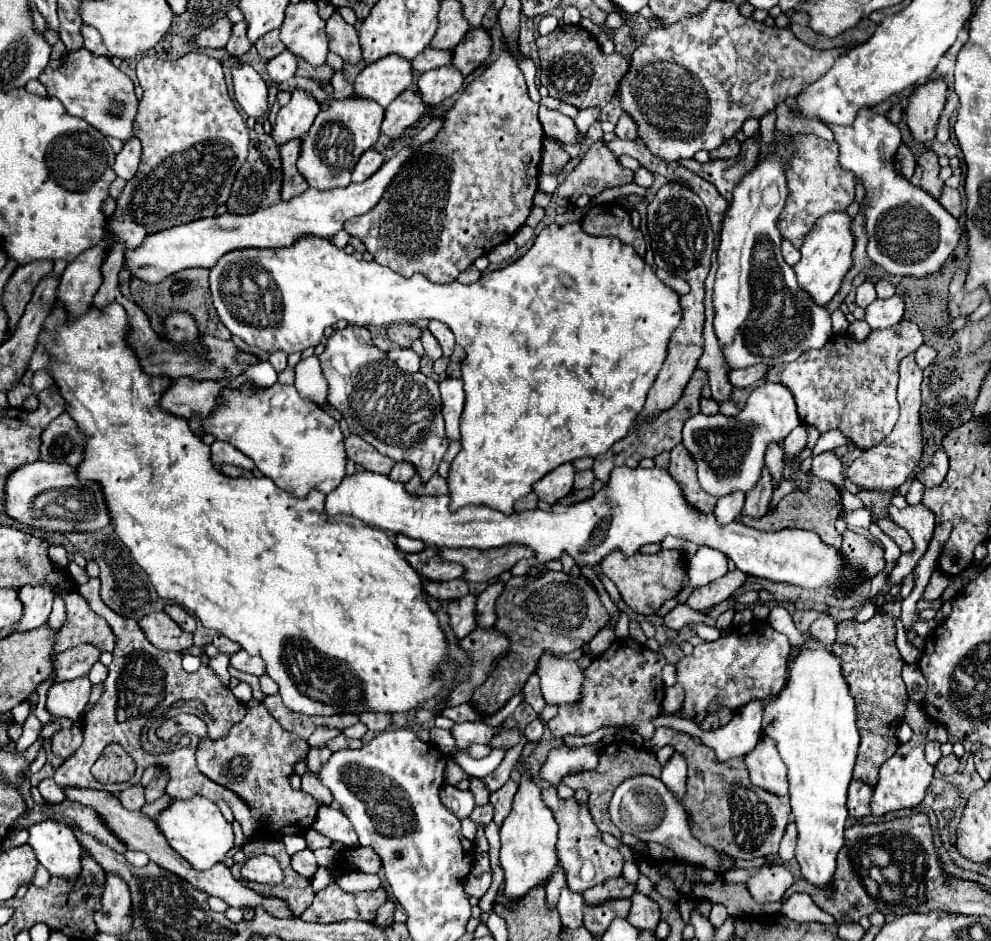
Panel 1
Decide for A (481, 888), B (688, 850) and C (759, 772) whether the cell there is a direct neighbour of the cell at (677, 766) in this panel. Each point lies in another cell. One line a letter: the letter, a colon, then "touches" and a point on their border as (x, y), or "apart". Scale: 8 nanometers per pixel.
A: apart
B: touches (670, 790)
C: apart

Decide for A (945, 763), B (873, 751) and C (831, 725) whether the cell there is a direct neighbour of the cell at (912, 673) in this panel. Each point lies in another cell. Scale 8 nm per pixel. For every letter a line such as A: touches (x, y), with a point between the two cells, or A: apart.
A: apart
B: touches (904, 682)
C: apart

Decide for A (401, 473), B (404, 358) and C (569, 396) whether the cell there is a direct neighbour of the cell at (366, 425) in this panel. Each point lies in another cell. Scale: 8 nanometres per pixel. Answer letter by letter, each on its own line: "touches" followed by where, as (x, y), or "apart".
A: touches (410, 464)
B: touches (399, 366)
C: touches (358, 325)

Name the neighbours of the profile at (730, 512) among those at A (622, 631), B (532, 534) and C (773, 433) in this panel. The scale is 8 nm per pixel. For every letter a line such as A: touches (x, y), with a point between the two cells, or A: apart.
A: apart
B: touches (719, 522)
C: touches (731, 492)

